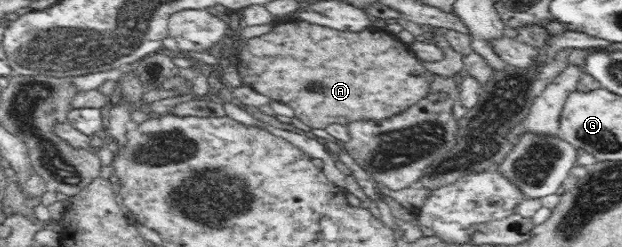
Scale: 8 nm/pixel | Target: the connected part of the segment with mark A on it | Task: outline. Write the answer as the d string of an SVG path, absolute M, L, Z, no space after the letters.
M289 21L286 23L274 23L271 31L245 41L245 45L238 51L237 67L242 78L243 85L253 88L257 93L262 93L270 98L270 100L277 100L283 102L285 105L291 107L294 115L301 119L305 125L315 129L325 129L331 123L341 123L348 125L351 122L359 120L383 120L391 116L397 115L411 107L417 101L423 99L431 90L432 82L435 75L425 69L422 60L411 51L410 47L405 46L395 34L381 29L365 28L360 32L339 31L338 29L331 29L323 27L321 24L309 23L305 21Z

